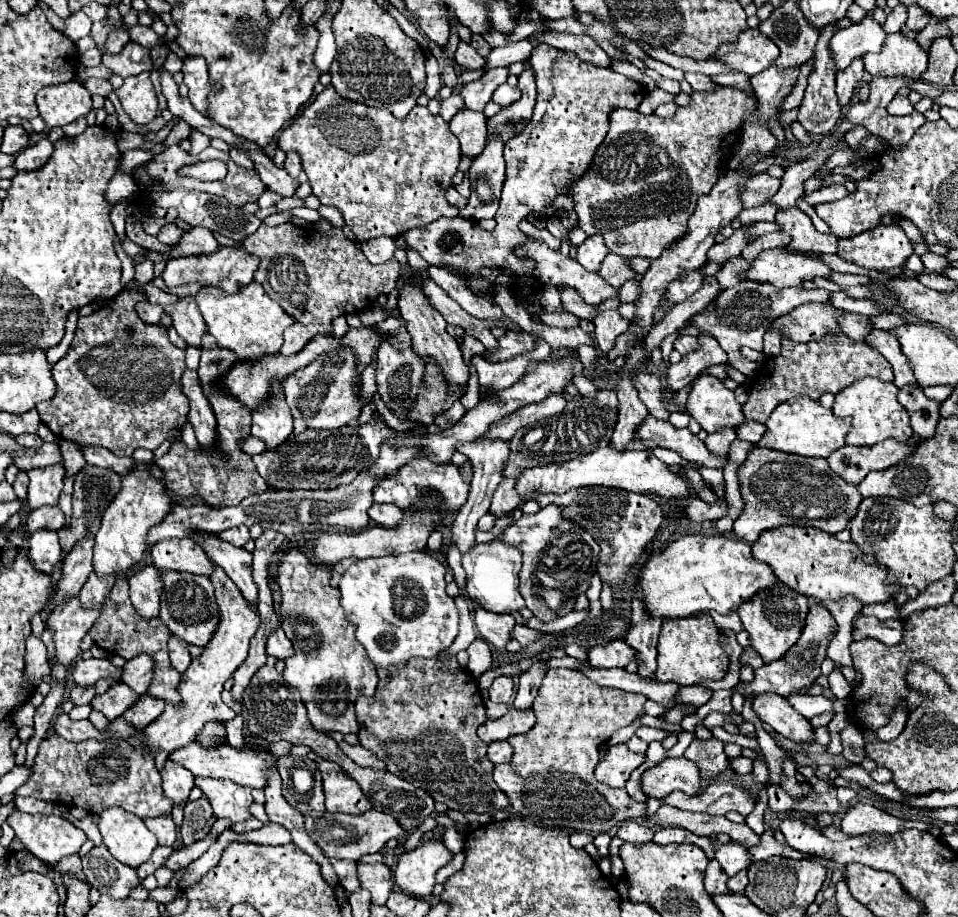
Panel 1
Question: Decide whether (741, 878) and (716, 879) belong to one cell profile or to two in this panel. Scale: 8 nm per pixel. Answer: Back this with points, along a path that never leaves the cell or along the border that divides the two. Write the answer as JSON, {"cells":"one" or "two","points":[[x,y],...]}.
{"cells":"two","points":[[729,876],[727,886],[732,893]]}

